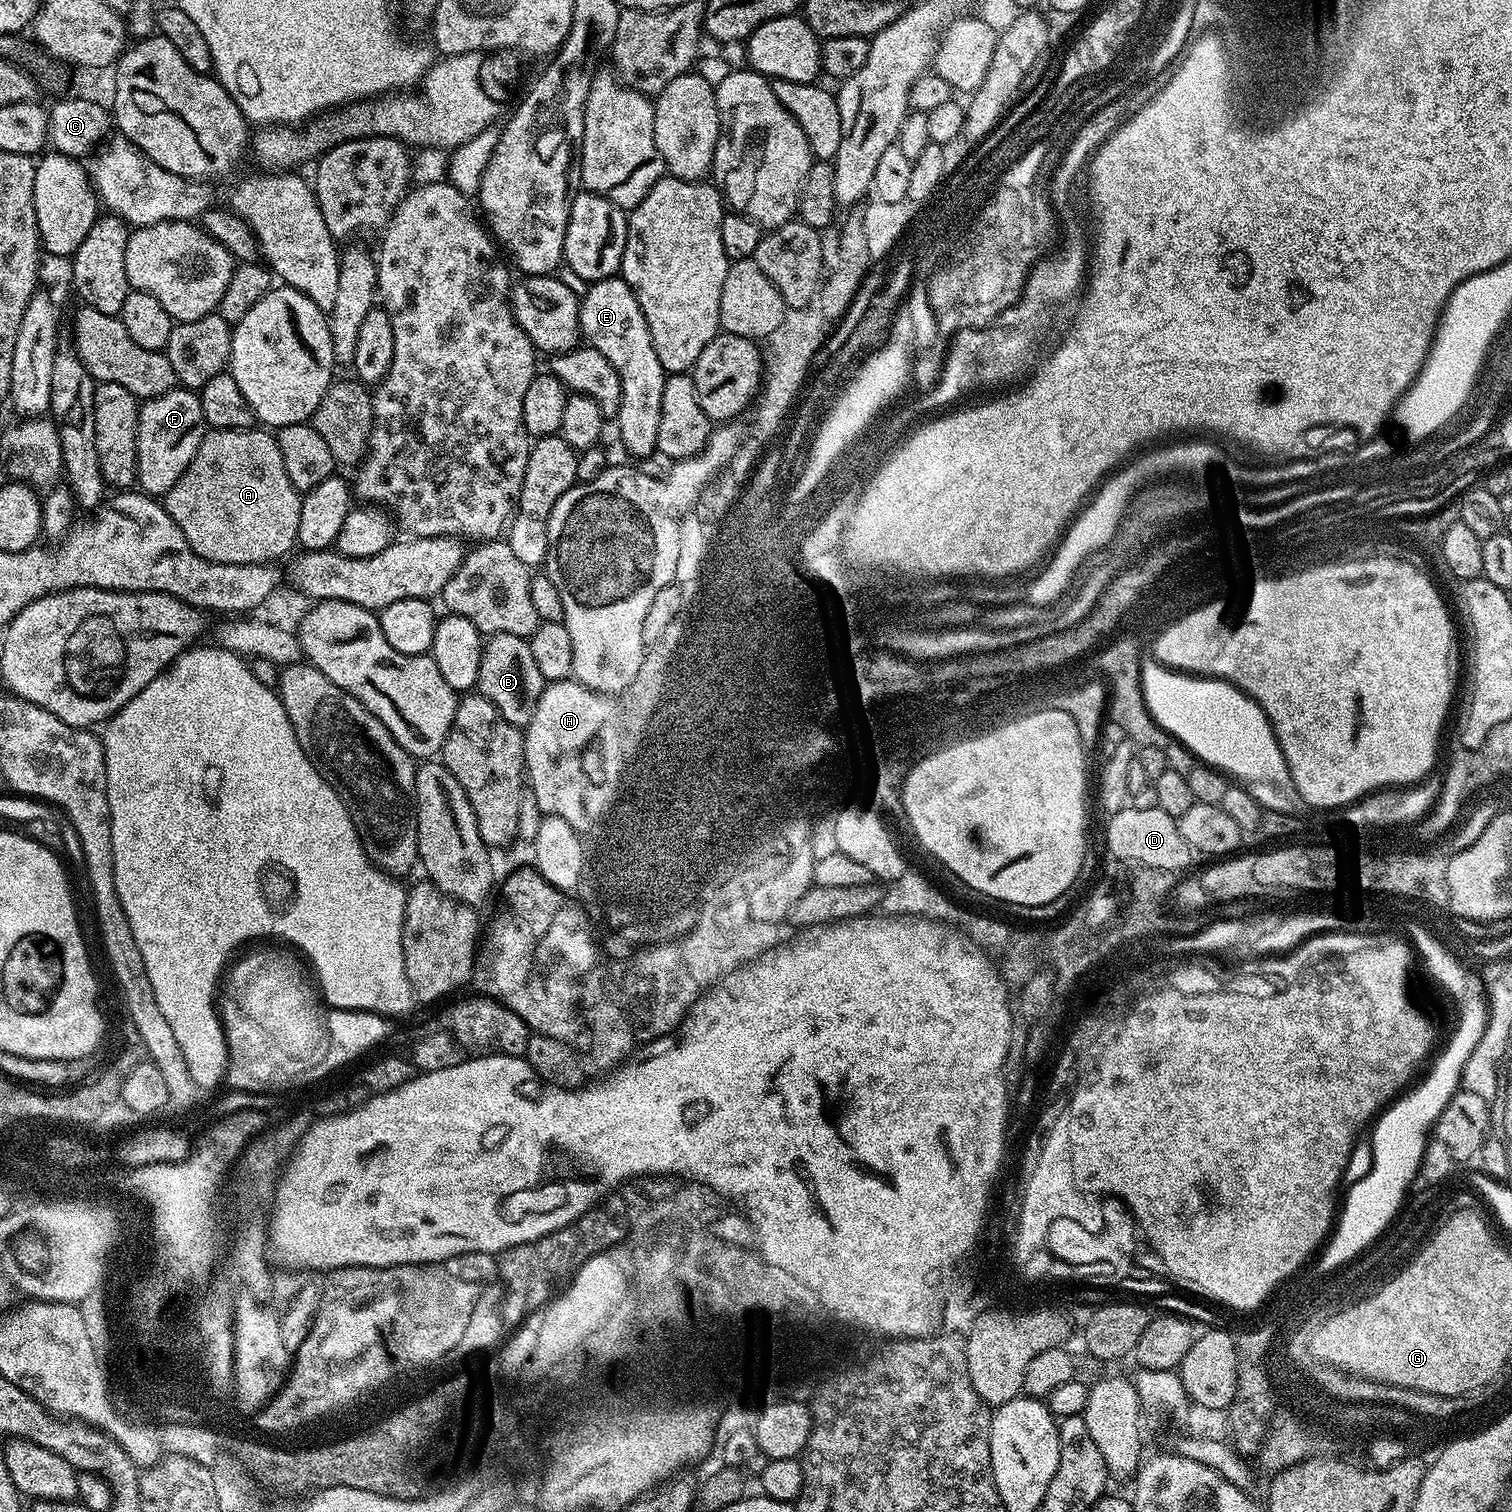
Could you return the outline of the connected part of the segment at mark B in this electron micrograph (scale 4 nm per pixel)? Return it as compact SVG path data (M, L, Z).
M505 632L487 637L482 662L478 666L476 688L479 695L494 702L498 714L502 714L506 722L521 730L527 728L534 714L534 706L538 706L538 698L542 694L545 683L542 673L538 671L538 665L530 655L530 646L525 637Z

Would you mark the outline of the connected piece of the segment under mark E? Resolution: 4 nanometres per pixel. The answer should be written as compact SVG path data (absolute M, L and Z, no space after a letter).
M609 278L606 280L597 280L587 285L586 291L580 296L580 335L586 341L587 347L598 350L614 370L618 370L620 379L620 409L616 412L614 423L620 427L620 440L624 443L624 448L632 456L648 456L656 452L656 443L658 442L658 414L662 410L662 386L664 385L665 371L662 362L658 362L658 354L654 351L654 342L650 338L650 326L646 326L646 318L642 314L642 306L638 298L632 293L632 287L622 278Z

